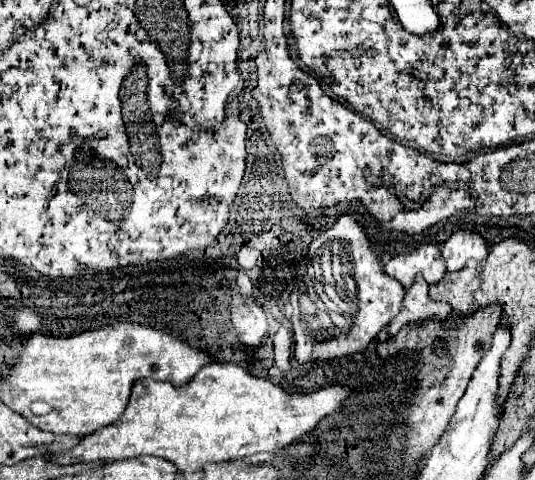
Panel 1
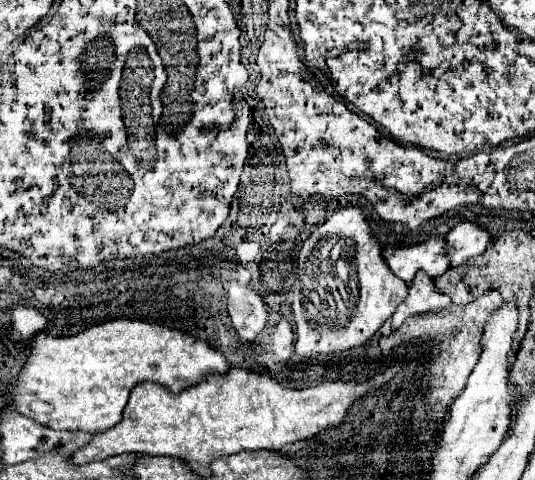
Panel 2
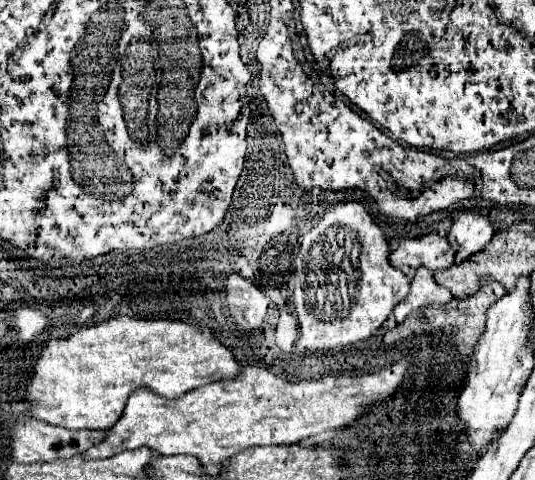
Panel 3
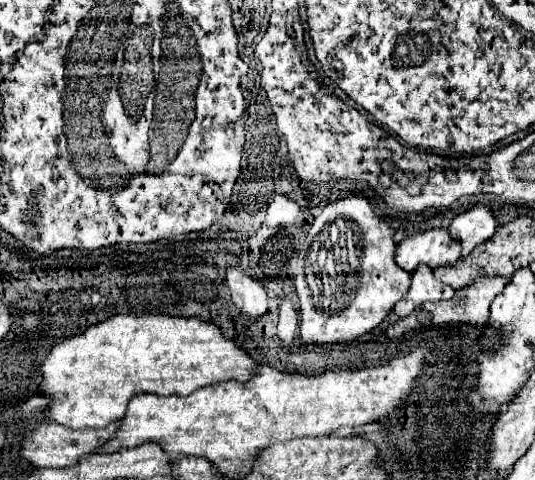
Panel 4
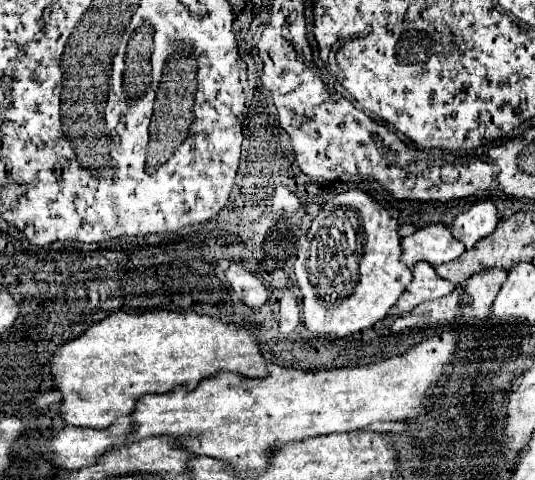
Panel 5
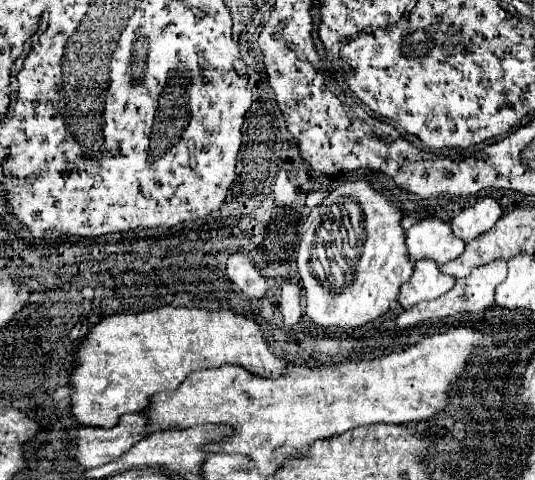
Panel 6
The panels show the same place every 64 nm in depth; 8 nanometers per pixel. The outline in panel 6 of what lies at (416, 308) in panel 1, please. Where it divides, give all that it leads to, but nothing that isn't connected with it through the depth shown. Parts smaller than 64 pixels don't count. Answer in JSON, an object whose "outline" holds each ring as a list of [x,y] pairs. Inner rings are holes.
{"outline":[[[418,260],[414,262],[414,274],[408,282],[400,286],[398,302],[402,308],[410,308],[424,300],[434,300],[446,294],[454,286],[456,278],[442,274],[434,260]]]}

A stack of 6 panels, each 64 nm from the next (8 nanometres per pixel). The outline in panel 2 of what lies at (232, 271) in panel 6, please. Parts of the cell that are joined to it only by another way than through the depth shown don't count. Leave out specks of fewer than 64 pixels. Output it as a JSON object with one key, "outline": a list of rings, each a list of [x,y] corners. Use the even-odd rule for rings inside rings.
{"outline":[[[232,280],[228,286],[228,314],[236,332],[244,340],[254,342],[260,330],[266,326],[268,306],[250,286],[242,286],[240,282]]]}

